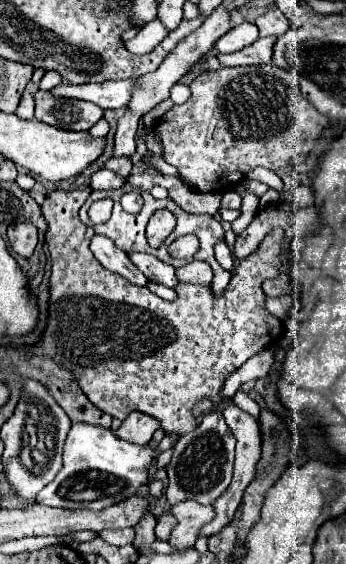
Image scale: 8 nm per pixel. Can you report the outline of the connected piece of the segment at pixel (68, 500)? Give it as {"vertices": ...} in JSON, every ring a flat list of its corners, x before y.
{"vertices":[[74,422,66,436,62,458,62,470,48,486,40,490,36,502,54,508,102,510,138,492,138,488,144,484,148,476,148,466,154,456,152,450,146,446,136,446,116,438,116,434,110,428]]}

